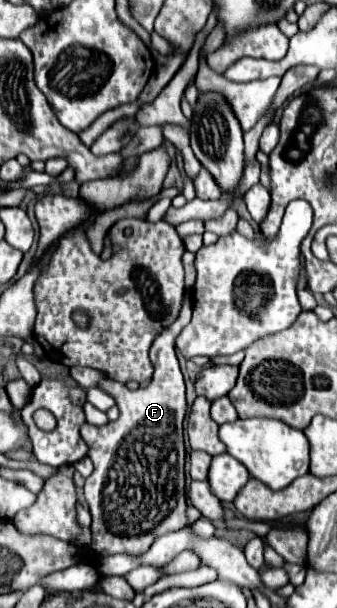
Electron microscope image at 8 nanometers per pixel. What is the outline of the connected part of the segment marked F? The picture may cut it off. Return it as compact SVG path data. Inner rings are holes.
M189 289L183 295L181 313L171 327L167 327L157 339L154 340L149 358L153 365L153 376L147 387L139 387L135 391L127 389L123 383L115 383L103 371L87 369L87 367L71 367L71 377L81 387L101 387L103 391L111 393L119 407L119 419L111 421L103 427L95 427L91 423L81 425L81 437L87 443L89 451L87 457L93 461L95 471L85 481L85 499L93 517L91 523L91 551L97 557L107 557L115 553L125 555L143 555L155 537L175 531L187 525L187 495L185 495L185 447L183 447L183 417L187 411L185 403L185 383L179 369L179 361L175 355L175 339L181 329L191 321L191 293Z

